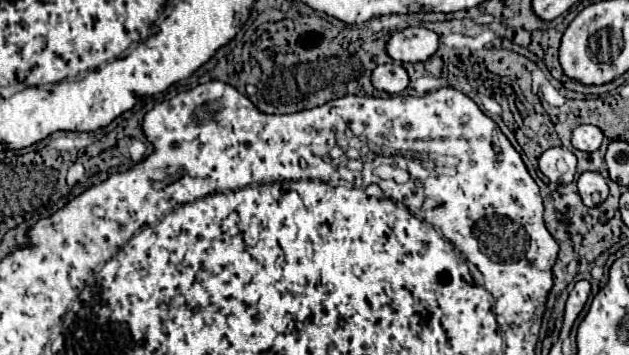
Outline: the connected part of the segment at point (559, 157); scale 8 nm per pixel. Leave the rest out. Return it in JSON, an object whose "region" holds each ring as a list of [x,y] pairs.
{"region":[[[552,147],[540,155],[538,167],[554,185],[566,185],[574,179],[576,157],[564,147]]]}

